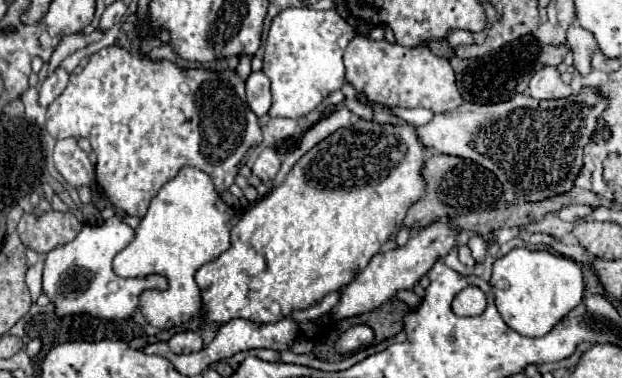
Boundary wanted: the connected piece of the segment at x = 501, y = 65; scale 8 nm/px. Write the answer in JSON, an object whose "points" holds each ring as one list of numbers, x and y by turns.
{"points":[[529,36,519,38,497,52,491,52,479,60,461,60,453,58,451,66,457,76,457,84,461,86,461,96,465,102,473,104,495,104,513,98,515,94,523,94,537,66,559,66,567,54,567,46,539,46,535,48]]}

